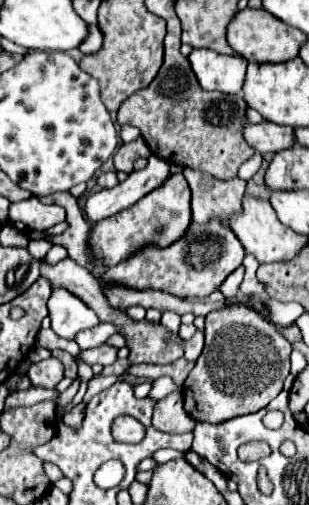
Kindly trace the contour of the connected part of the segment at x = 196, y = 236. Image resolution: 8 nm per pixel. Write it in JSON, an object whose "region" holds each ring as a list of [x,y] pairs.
{"region":[[[210,219],[204,225],[192,221],[186,229],[186,237],[178,239],[178,243],[172,243],[170,247],[150,245],[136,251],[130,259],[110,267],[102,279],[124,283],[134,289],[160,289],[186,299],[204,299],[216,291],[234,269],[240,267],[244,253],[246,251],[242,251],[238,237],[220,219]]]}

